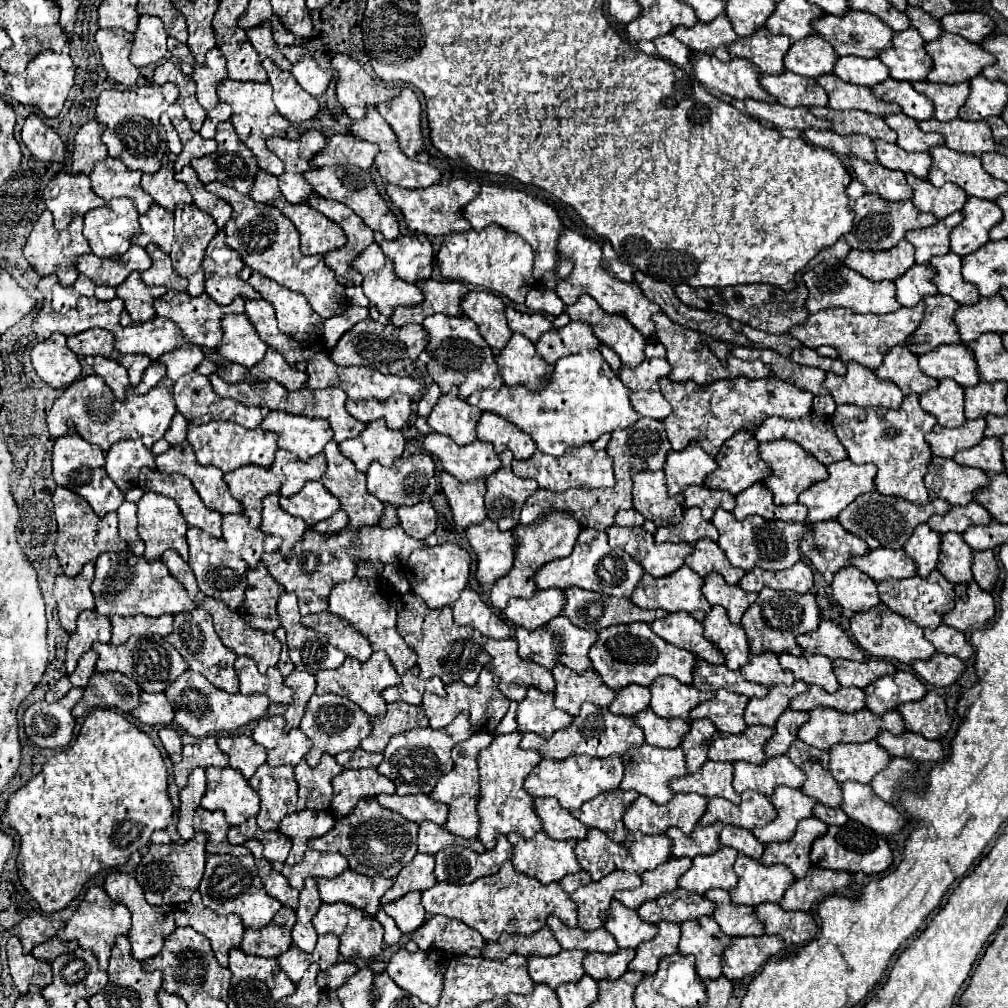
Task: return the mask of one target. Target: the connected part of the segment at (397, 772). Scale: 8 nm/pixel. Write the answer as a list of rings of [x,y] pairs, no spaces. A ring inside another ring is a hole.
[[[462,712],[456,716],[452,724],[448,724],[442,730],[434,730],[430,726],[426,728],[414,728],[410,732],[404,732],[402,736],[392,736],[390,744],[384,750],[384,760],[376,768],[380,774],[384,774],[388,780],[394,780],[396,794],[430,794],[436,780],[452,770],[452,758],[450,750],[454,744],[466,740],[472,736],[468,712]]]

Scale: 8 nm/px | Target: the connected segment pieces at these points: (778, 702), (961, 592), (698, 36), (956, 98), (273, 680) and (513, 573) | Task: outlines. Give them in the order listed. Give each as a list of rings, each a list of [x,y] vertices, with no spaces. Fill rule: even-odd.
[[[796,680],[792,686],[780,684],[780,686],[770,688],[770,692],[764,698],[750,698],[744,712],[744,720],[748,724],[774,726],[778,716],[788,708],[790,698],[806,692],[806,688],[808,688],[806,682]]]
[[[974,580],[966,584],[954,584],[956,606],[950,614],[944,616],[944,622],[956,630],[968,630],[970,626],[980,626],[988,622],[994,612],[994,598],[990,592],[982,590]]]
[[[726,14],[718,16],[712,22],[694,24],[694,28],[674,28],[672,36],[678,38],[682,44],[686,44],[694,52],[706,52],[724,60],[730,60],[726,44],[738,38]]]
[[[928,80],[912,82],[912,86],[934,102],[934,118],[940,122],[948,122],[958,116],[958,108],[964,104],[970,88],[970,84],[934,84]]]
[[[238,656],[234,664],[238,682],[240,682],[240,692],[242,694],[266,694],[272,702],[278,704],[290,704],[292,692],[284,684],[282,674],[278,668],[268,668],[266,674],[260,674],[254,660],[248,656]]]
[[[546,512],[546,516],[538,518],[538,524],[516,524],[512,528],[512,536],[516,540],[516,556],[514,556],[514,566],[512,570],[502,576],[494,586],[492,586],[492,606],[496,606],[498,610],[504,610],[508,600],[518,596],[518,598],[530,598],[536,590],[534,584],[534,572],[544,566],[546,562],[552,562],[556,558],[564,558],[572,552],[574,542],[580,534],[580,524],[574,522],[574,516],[570,516],[570,512]]]

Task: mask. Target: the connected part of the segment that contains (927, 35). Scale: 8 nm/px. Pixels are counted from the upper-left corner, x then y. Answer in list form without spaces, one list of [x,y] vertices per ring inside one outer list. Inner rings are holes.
[[[906,8],[904,10],[906,16],[910,16],[910,24],[920,32],[920,36],[928,42],[928,40],[936,40],[938,34],[942,32],[940,22],[934,20],[930,14],[926,14],[922,8]]]

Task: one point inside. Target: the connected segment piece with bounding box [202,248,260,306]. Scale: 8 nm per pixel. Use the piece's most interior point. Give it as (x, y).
(223, 284)

